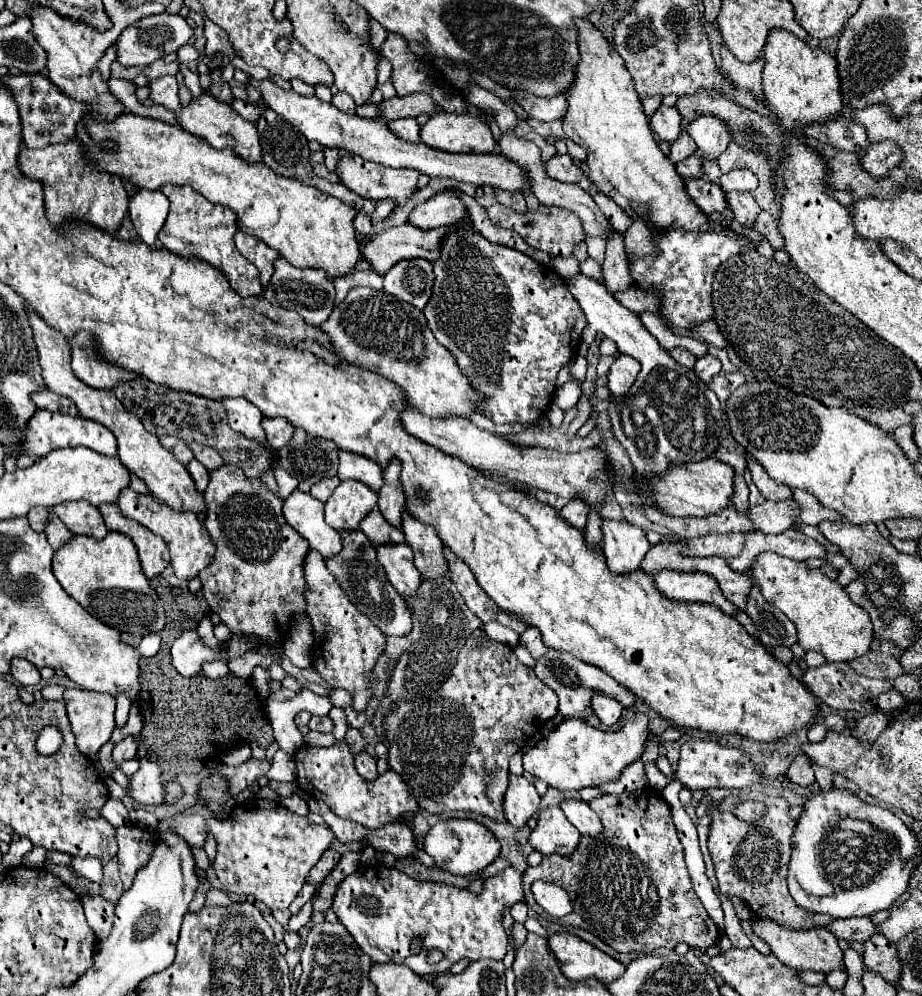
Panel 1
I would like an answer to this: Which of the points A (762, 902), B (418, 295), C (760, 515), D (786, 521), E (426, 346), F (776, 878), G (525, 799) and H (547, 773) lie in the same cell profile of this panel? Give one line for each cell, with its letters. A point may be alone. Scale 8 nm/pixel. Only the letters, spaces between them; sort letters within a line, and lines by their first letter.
A F
B
C D
E
G
H

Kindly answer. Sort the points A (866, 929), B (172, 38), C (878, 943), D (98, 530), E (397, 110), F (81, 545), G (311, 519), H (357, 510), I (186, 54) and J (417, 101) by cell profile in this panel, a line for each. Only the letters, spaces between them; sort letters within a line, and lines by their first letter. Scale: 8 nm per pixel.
A
B
C
D
E J
F
G
H
I

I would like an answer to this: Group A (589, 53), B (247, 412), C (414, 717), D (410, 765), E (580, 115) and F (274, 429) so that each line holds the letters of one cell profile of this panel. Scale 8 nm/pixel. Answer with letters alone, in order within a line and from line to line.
A E
B
C D
F

